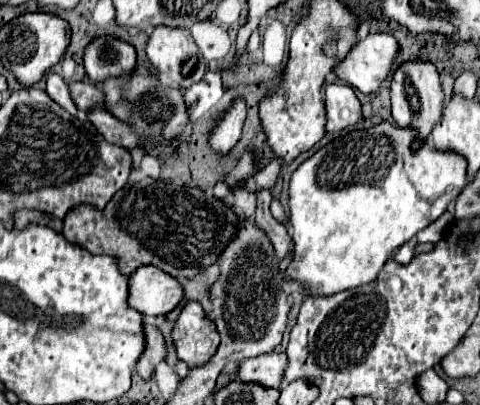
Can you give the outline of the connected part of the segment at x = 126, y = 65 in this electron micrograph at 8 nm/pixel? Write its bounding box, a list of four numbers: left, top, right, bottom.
[85,37,137,85]

